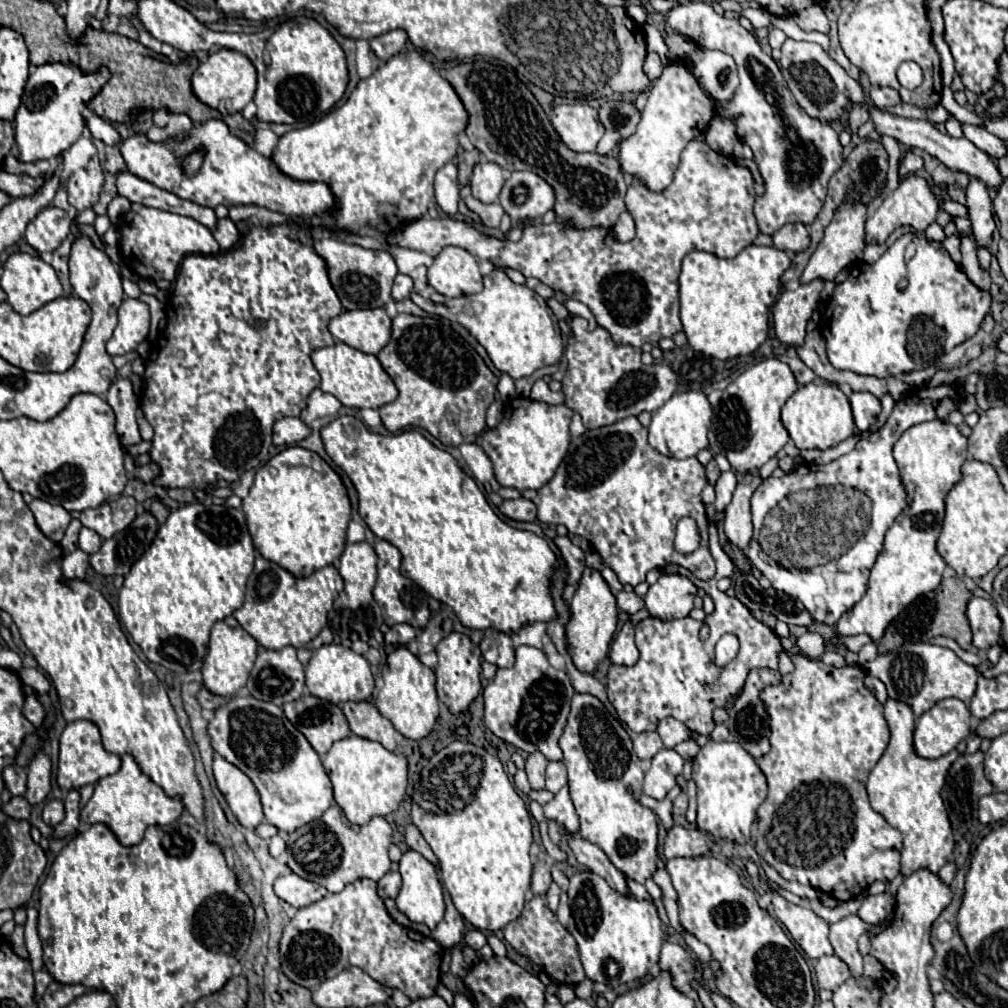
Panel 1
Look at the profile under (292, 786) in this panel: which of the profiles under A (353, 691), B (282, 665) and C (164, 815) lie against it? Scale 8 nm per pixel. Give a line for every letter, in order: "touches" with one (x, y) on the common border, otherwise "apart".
A: apart
B: touches (263, 700)
C: apart

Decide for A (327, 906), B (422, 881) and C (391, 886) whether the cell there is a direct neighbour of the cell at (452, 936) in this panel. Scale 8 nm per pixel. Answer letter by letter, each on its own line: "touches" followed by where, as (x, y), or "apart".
A: touches (436, 941)
B: touches (444, 909)
C: apart

